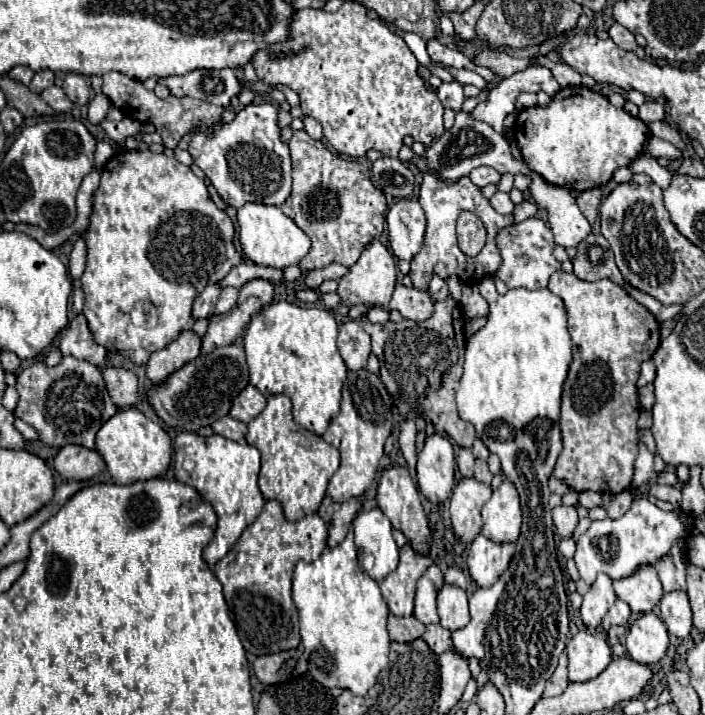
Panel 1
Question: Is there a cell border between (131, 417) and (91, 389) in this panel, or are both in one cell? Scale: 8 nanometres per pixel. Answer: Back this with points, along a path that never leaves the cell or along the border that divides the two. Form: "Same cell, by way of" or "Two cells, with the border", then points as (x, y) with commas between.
Two cells, with the border (95, 449), (95, 439), (98, 430), (119, 409)

